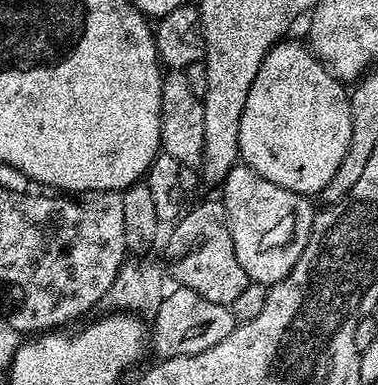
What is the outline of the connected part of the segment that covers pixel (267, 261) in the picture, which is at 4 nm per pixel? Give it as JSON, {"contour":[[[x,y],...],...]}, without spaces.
{"contour":[[[238,163],[225,177],[224,185],[219,189],[219,200],[227,211],[227,223],[231,231],[231,243],[235,243],[235,259],[239,259],[239,267],[249,277],[250,282],[271,286],[279,283],[299,263],[299,255],[303,255],[303,247],[307,247],[307,239],[313,230],[315,208],[308,196],[295,191],[287,191],[271,179],[263,179],[250,165]]]}

